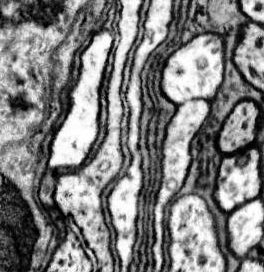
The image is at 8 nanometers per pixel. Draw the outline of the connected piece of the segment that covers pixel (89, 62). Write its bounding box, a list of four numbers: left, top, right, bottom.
[49,28,113,170]

